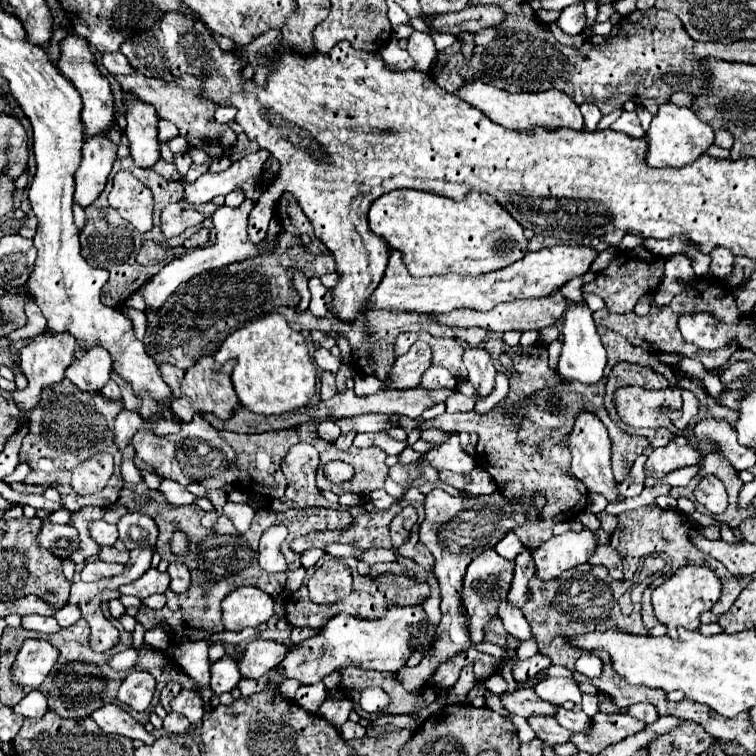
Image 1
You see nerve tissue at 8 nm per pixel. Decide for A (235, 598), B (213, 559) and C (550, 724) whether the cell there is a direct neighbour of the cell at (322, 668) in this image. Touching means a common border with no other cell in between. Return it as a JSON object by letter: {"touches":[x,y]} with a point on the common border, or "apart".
{"A":{"touches":[240,630]},"B":{"touches":[215,632]},"C":"apart"}

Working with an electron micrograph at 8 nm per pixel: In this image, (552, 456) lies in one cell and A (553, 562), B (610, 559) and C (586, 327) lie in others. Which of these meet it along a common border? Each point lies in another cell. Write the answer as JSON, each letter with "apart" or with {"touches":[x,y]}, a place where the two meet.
{"A":{"touches":[542,543]},"B":"apart","C":{"touches":[583,383]}}

